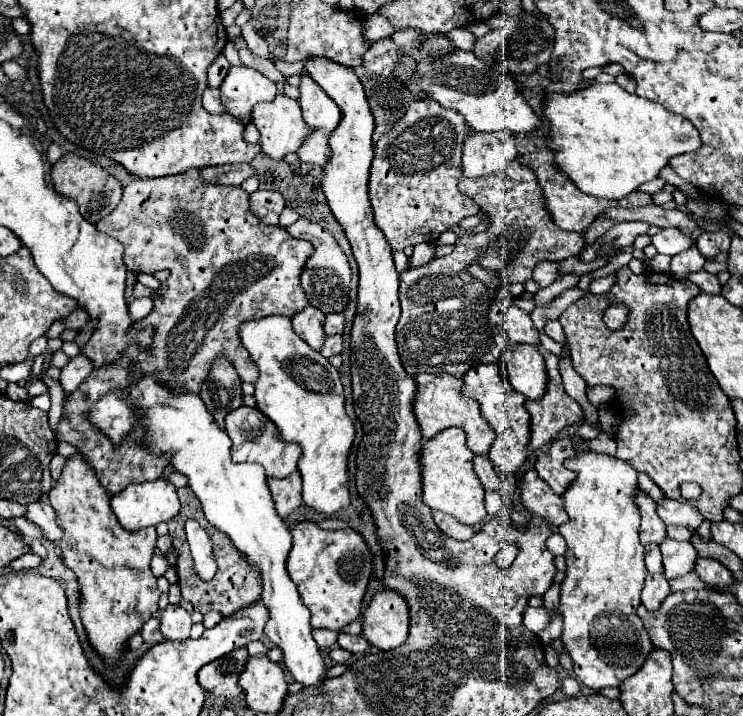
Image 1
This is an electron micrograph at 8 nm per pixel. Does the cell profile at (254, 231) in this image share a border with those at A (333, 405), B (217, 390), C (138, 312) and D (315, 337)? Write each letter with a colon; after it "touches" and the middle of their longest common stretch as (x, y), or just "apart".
A: touches (246, 349)
B: touches (210, 368)
C: touches (149, 313)
D: touches (299, 311)

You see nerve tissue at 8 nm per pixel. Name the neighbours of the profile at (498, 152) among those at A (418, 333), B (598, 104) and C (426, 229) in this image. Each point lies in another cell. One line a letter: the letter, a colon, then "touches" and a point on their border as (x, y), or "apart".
A: touches (491, 173)
B: apart
C: touches (461, 154)

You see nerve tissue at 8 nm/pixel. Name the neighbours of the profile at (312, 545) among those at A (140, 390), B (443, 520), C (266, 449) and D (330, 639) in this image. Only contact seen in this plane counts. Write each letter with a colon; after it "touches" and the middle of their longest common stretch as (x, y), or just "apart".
A: touches (294, 582)
B: apart
C: apart
D: touches (327, 628)

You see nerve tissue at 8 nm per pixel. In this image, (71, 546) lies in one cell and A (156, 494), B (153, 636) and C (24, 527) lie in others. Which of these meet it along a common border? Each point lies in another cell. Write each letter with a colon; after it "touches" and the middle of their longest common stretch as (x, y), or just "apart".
A: touches (122, 525)
B: touches (145, 623)
C: apart

